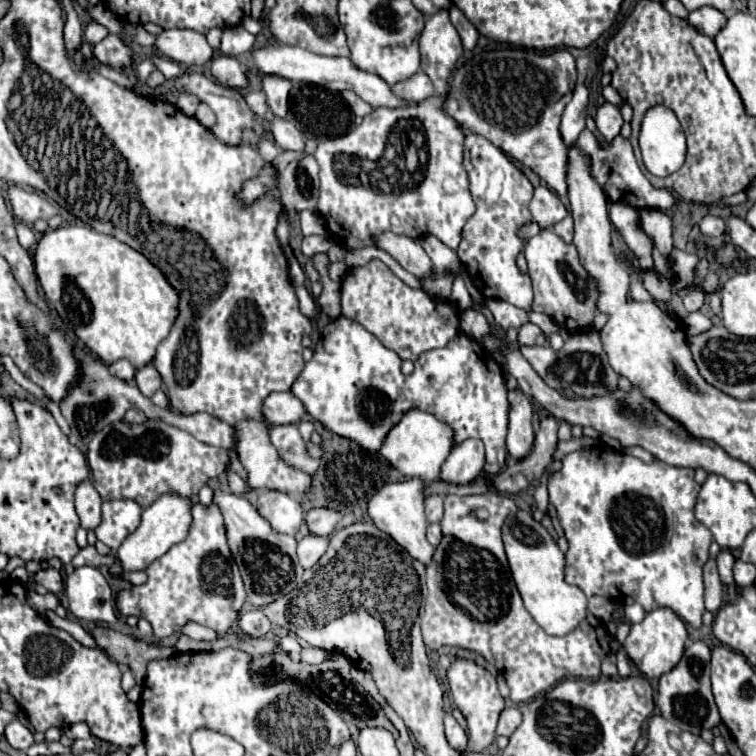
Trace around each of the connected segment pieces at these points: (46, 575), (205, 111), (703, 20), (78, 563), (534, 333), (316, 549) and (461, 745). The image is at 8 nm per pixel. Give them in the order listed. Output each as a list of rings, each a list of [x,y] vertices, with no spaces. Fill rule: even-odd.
[[[47,569],[47,571],[39,571],[35,575],[31,575],[35,581],[39,581],[41,585],[47,587],[47,591],[61,591],[63,589],[63,579],[55,569]]]
[[[201,103],[199,107],[197,107],[197,113],[195,113],[195,119],[203,125],[203,127],[213,127],[213,123],[215,123],[215,115],[213,115],[213,111],[209,109],[209,105],[205,105],[205,103]]]
[[[701,7],[701,9],[695,9],[689,13],[689,19],[687,19],[699,33],[707,35],[707,37],[715,37],[723,27],[725,27],[725,13],[713,9],[713,7]]]
[[[85,547],[85,549],[81,549],[73,557],[73,567],[83,567],[83,565],[91,565],[91,567],[111,567],[113,563],[115,563],[115,557],[99,555],[95,551],[95,547]]]
[[[525,323],[519,329],[519,343],[521,345],[545,345],[547,337],[541,333],[541,329],[533,323]]]
[[[305,535],[305,537],[299,541],[299,545],[297,545],[299,563],[301,563],[305,569],[311,569],[311,567],[323,557],[323,553],[327,551],[327,545],[329,545],[329,539],[327,539],[327,537]]]
[[[445,715],[445,735],[447,735],[447,741],[449,741],[449,745],[453,749],[465,751],[465,747],[467,747],[467,733],[451,715]]]

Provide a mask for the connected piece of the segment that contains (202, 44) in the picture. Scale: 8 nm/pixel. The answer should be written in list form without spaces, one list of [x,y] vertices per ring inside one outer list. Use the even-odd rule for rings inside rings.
[[[167,29],[155,39],[155,49],[159,55],[167,59],[195,67],[203,65],[213,57],[213,49],[209,47],[205,35],[191,31],[191,29]]]

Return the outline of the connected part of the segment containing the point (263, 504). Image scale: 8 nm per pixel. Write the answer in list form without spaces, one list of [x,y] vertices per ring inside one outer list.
[[[267,489],[261,491],[257,501],[257,511],[271,523],[273,529],[279,533],[295,535],[303,523],[303,509],[301,503],[295,501],[285,491]]]

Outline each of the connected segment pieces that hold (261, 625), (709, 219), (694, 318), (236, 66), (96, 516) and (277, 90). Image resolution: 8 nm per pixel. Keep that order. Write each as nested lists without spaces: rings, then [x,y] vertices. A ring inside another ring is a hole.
[[[249,609],[241,613],[237,619],[237,625],[249,637],[265,637],[271,631],[269,619],[259,609]]]
[[[713,215],[703,217],[699,227],[701,227],[701,233],[707,237],[721,237],[725,233],[725,221],[721,217],[713,217]]]
[[[699,311],[689,313],[689,315],[683,319],[683,323],[685,323],[687,335],[699,335],[699,333],[707,331],[707,329],[713,325],[713,323],[709,321],[709,317],[705,317],[705,315],[699,313]]]
[[[215,55],[211,59],[211,75],[225,87],[231,87],[231,89],[241,89],[241,87],[247,87],[247,75],[241,67],[241,63],[231,57],[231,55]]]
[[[83,481],[75,491],[75,507],[77,515],[81,519],[81,527],[87,531],[93,531],[101,523],[101,497],[91,485],[91,481]]]
[[[263,75],[263,91],[267,93],[267,105],[275,117],[287,117],[287,99],[291,83],[281,77]]]

